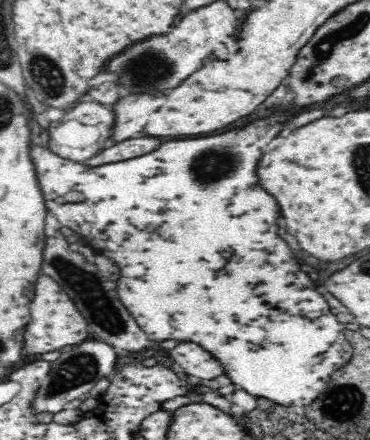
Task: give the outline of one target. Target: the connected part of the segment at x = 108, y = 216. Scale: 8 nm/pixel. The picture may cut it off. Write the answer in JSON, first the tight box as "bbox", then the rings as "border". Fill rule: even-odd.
{"bbox":[31,112,353,406],"border":[[[275,112],[263,118],[255,118],[247,122],[245,126],[233,128],[223,134],[215,136],[205,136],[205,138],[187,138],[187,140],[171,140],[161,144],[157,150],[137,156],[133,160],[123,160],[115,164],[102,164],[96,167],[72,161],[51,152],[48,149],[39,147],[37,139],[31,146],[31,159],[37,169],[37,179],[45,197],[45,205],[48,212],[55,215],[55,218],[61,222],[63,228],[71,228],[73,232],[85,236],[90,244],[97,246],[97,249],[104,249],[105,255],[113,259],[120,270],[120,277],[116,280],[117,292],[121,302],[129,309],[129,312],[135,317],[137,324],[143,329],[152,342],[161,343],[164,340],[177,340],[179,342],[197,342],[201,344],[207,352],[217,358],[225,374],[229,375],[232,383],[243,386],[243,390],[269,398],[273,402],[279,402],[283,406],[295,406],[295,404],[309,404],[311,398],[315,398],[321,388],[327,384],[329,376],[346,366],[353,357],[353,350],[350,343],[342,335],[343,324],[337,321],[336,313],[329,307],[327,298],[318,290],[317,284],[309,273],[301,269],[301,260],[291,250],[291,246],[281,238],[279,234],[279,204],[277,200],[259,184],[257,178],[257,164],[267,148],[267,144],[277,138],[277,134],[283,130],[285,122],[289,120],[291,112]],[[79,192],[81,202],[73,203],[67,200],[67,196]]]}

